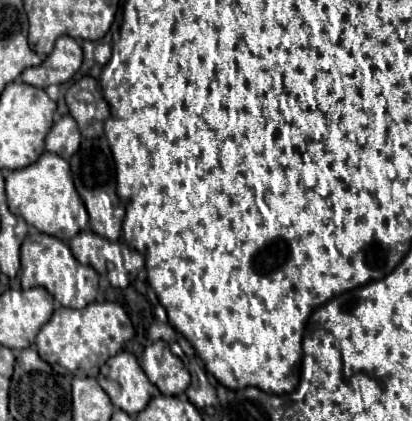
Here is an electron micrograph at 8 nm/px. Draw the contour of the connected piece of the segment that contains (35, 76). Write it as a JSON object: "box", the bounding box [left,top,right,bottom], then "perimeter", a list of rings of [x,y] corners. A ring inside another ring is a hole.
{"box":[21,36,83,88],"perimeter":[[[61,36],[55,42],[53,52],[43,60],[43,64],[37,68],[27,68],[21,74],[21,80],[35,88],[63,84],[79,70],[81,60],[83,60],[83,52],[77,40],[73,40],[71,36]]]}

